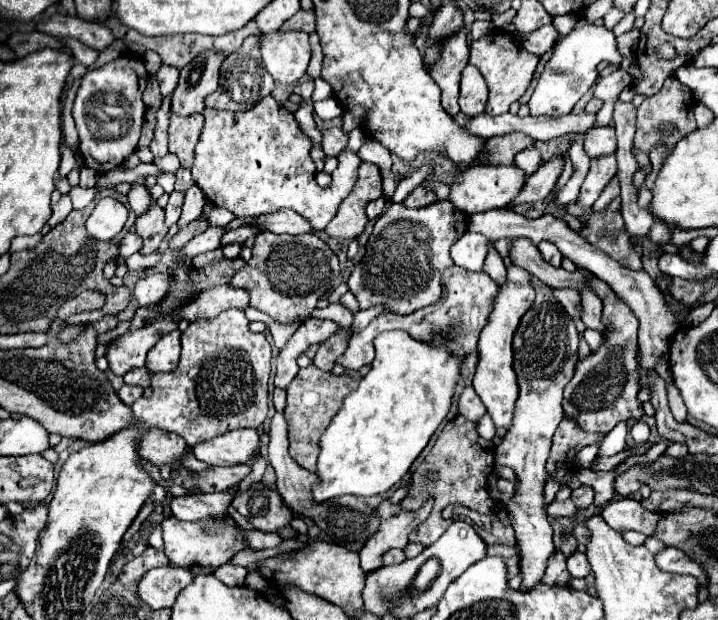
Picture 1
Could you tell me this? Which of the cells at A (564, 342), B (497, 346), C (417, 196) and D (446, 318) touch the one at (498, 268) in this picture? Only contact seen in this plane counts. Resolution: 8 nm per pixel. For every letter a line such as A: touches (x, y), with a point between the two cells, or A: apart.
A: apart
B: touches (505, 277)
C: apart
D: touches (490, 278)

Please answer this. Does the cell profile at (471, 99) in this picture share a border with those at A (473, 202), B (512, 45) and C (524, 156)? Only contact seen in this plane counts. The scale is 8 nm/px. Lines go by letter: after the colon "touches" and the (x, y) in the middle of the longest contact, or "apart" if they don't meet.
A: apart
B: touches (485, 82)
C: apart

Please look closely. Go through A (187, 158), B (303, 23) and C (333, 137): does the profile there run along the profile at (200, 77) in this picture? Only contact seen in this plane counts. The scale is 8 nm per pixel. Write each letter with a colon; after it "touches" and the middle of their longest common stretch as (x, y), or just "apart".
A: touches (185, 116)
B: apart
C: apart

